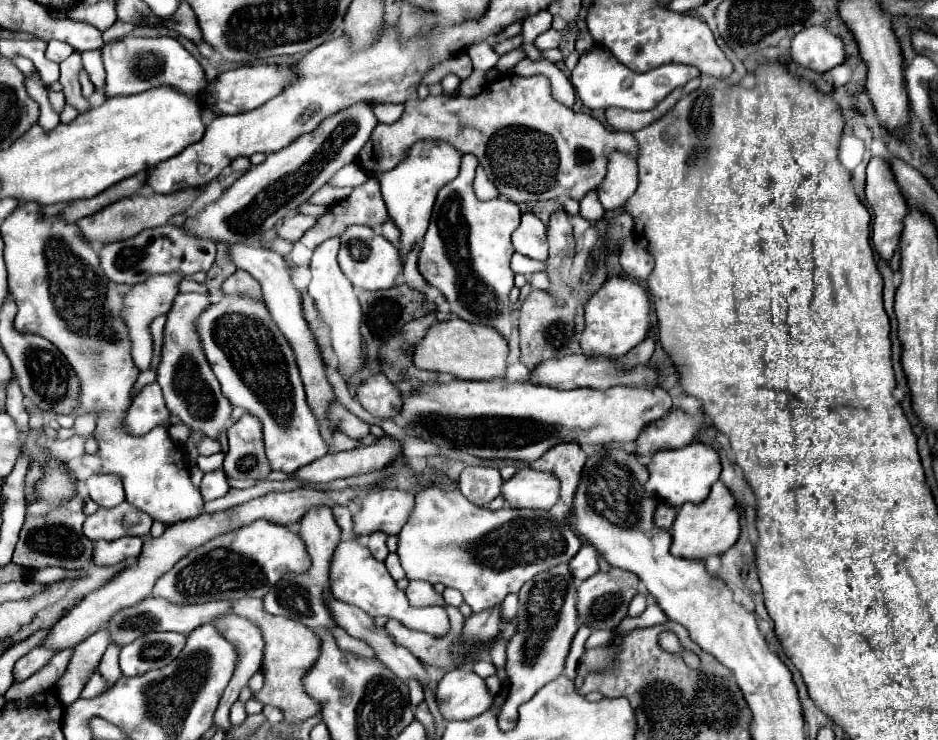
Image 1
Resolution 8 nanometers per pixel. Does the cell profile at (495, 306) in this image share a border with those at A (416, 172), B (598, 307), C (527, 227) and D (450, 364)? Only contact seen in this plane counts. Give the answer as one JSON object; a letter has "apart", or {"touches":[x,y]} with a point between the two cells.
{"A":{"touches":[436,197]},"B":"apart","C":{"touches":[514,231]},"D":{"touches":[482,324]}}

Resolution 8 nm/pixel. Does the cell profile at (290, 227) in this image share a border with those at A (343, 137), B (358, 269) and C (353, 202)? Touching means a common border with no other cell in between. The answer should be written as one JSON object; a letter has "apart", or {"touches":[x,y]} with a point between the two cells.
{"A":{"touches":[282,219]},"B":"apart","C":{"touches":[309,228]}}

